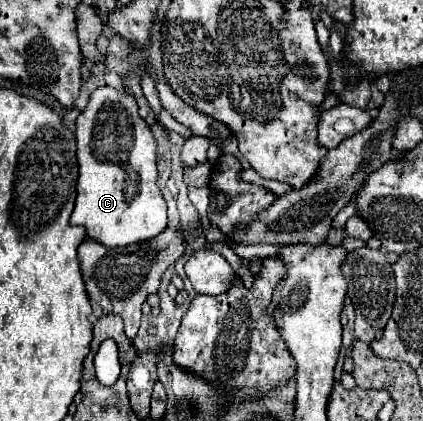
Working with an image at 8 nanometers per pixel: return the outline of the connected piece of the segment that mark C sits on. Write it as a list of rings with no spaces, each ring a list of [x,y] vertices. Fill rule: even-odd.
[[[111,86],[97,88],[75,124],[79,180],[71,224],[85,226],[87,238],[109,248],[129,246],[163,232],[167,204],[157,188],[157,144],[151,128],[137,114],[135,98]]]

